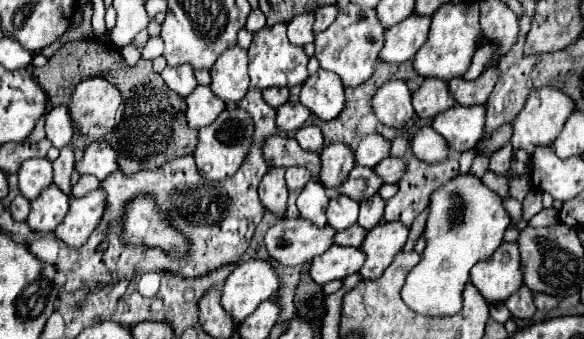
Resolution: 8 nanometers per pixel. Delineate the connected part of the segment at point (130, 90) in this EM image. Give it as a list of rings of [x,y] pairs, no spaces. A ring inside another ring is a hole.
[[[96,37],[64,43],[42,69],[32,69],[32,77],[44,89],[52,105],[64,105],[64,93],[74,89],[74,81],[84,81],[86,77],[102,77],[118,87],[124,99],[124,115],[106,141],[116,149],[118,163],[124,173],[158,169],[176,157],[194,153],[196,149],[198,131],[186,127],[184,97],[166,87],[162,77],[152,71],[150,61],[140,59],[136,65],[128,65],[118,47],[102,43]],[[52,81],[56,85],[64,85],[64,91],[52,91]]]

